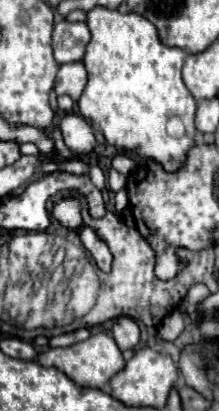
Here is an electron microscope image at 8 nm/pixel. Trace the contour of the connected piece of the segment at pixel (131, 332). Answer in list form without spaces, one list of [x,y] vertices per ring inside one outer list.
[[[120,317],[120,319],[114,321],[112,337],[114,337],[118,349],[126,351],[126,349],[132,349],[140,341],[140,329],[138,329],[138,325],[136,325],[134,319]]]

